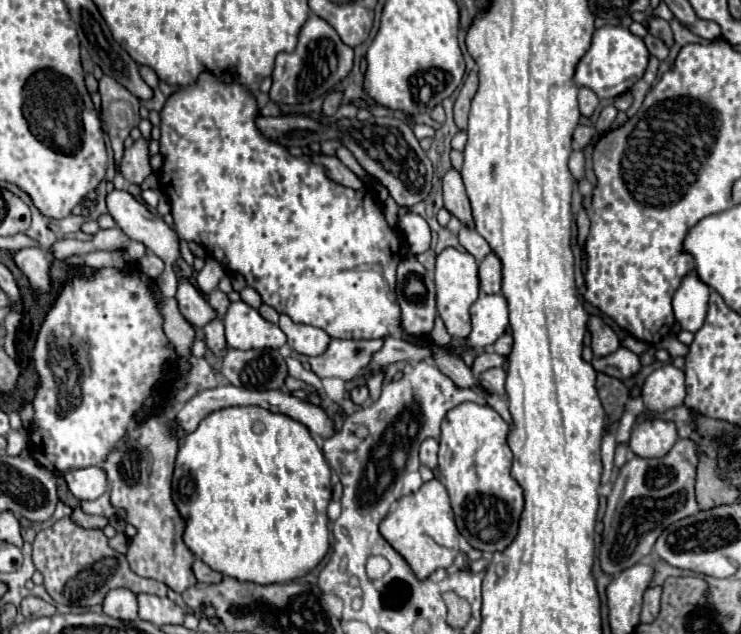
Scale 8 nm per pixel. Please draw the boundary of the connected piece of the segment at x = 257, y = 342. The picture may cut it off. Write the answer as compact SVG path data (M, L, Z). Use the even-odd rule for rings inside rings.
M231 302L225 314L225 338L229 348L279 348L285 344L283 330L265 320L245 302Z

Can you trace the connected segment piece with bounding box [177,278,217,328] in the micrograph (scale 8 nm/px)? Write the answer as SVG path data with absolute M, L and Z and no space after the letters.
M187 278L179 280L177 300L179 300L181 314L197 328L205 328L211 320L217 318L215 308L203 298L201 290L197 286L193 286Z

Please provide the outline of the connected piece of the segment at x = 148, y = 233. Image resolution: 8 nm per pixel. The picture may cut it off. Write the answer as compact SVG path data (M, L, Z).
M115 188L107 192L105 202L117 226L131 240L143 242L151 252L163 256L165 260L177 256L177 238L171 226L167 226L161 216L149 212L145 204L137 202L133 194Z

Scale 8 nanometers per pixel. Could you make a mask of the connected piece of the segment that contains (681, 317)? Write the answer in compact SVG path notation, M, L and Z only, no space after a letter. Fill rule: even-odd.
M697 272L687 274L673 294L673 312L683 330L697 332L707 314L709 286L701 282Z

